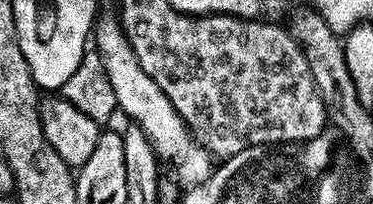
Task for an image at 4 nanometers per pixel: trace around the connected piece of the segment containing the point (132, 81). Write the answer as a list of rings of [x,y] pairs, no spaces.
[[[114,16],[104,19],[103,22],[101,19],[93,31],[92,42],[93,45],[98,45],[95,46],[96,52],[104,60],[108,80],[112,80],[112,92],[116,92],[118,110],[126,113],[130,117],[129,121],[139,126],[144,136],[148,136],[159,163],[171,162],[174,165],[173,177],[179,183],[182,181],[183,187],[189,188],[208,180],[212,173],[211,155],[191,134],[185,120],[170,103],[168,96],[137,62],[136,54],[122,31],[119,19]]]

